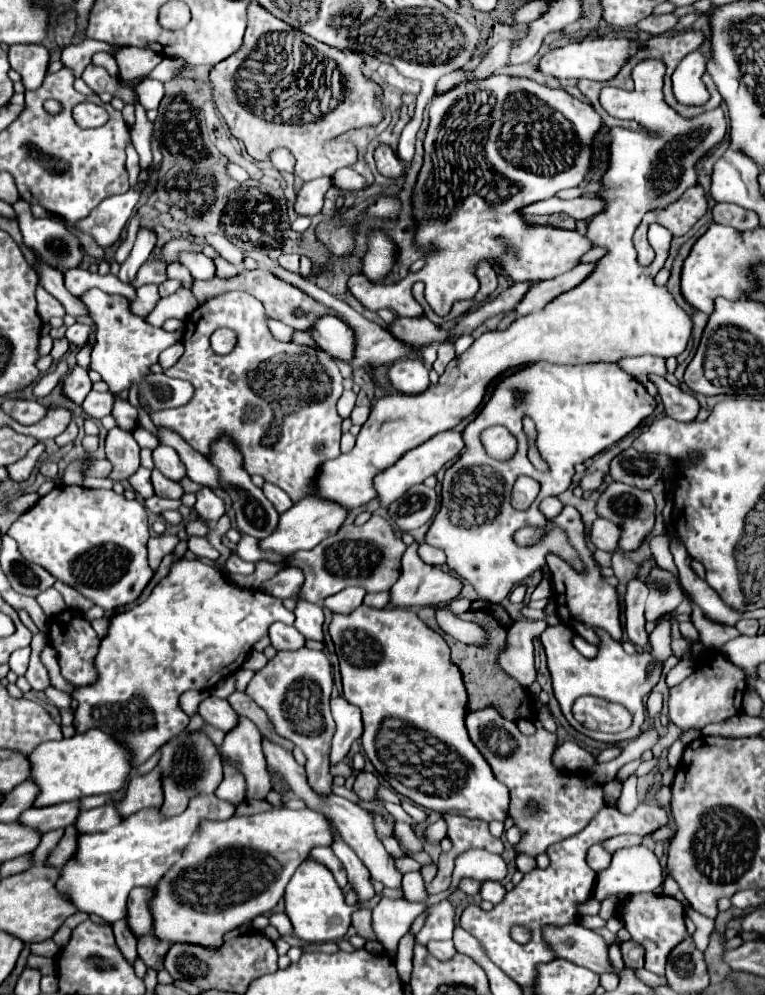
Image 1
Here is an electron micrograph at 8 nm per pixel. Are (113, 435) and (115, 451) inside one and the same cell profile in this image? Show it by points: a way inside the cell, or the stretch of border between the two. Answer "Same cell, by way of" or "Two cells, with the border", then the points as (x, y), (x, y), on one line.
Same cell, by way of (115, 443)

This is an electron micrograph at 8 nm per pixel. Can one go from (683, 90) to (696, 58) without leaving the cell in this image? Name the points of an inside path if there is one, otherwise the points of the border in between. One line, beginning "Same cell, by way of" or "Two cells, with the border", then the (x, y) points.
Same cell, by way of (686, 81)

